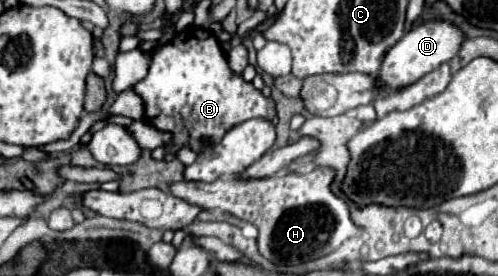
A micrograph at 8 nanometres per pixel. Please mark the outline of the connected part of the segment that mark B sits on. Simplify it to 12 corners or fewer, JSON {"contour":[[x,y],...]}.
{"contour":[[195,25],[133,85],[165,161],[277,115]]}

